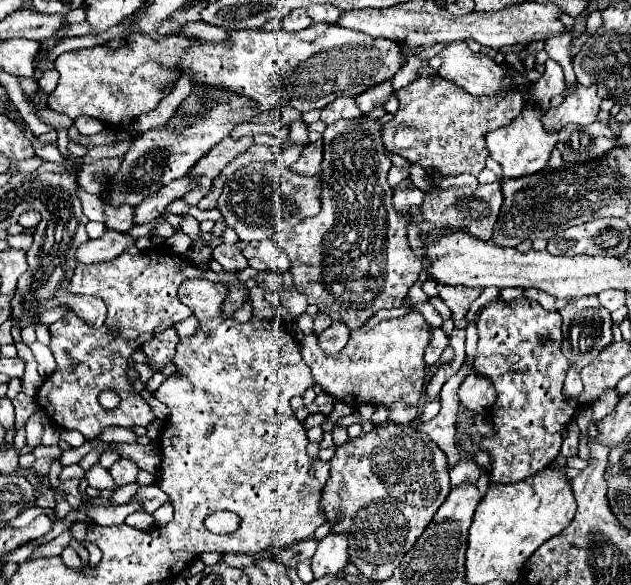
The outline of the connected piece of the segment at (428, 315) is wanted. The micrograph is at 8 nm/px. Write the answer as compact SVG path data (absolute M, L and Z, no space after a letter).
M425 301L425 303L415 303L413 309L415 309L415 311L421 311L421 315L425 317L425 321L431 323L431 327L441 327L441 325L443 325L441 315L439 315L433 307L429 307L429 301Z

